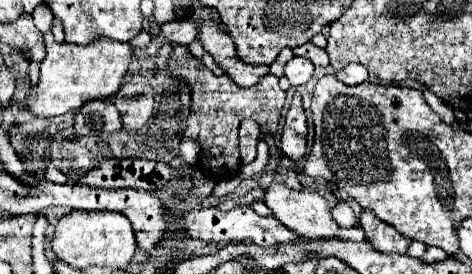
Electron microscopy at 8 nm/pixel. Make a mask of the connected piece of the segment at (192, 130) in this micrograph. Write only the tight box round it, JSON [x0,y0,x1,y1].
[167,45,285,181]

